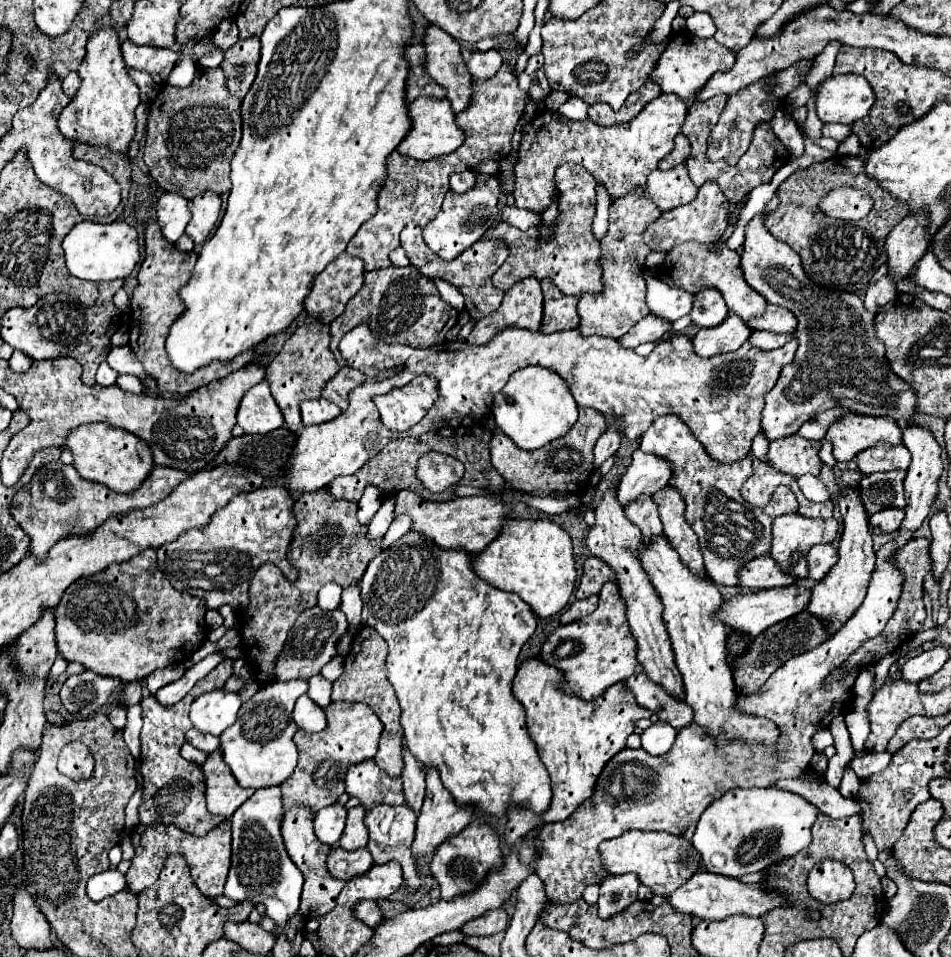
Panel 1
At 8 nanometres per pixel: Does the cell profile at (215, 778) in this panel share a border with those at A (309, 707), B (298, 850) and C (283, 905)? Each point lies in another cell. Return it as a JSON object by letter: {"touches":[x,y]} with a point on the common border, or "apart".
{"A":"apart","B":"apart","C":{"touches":[242,804]}}

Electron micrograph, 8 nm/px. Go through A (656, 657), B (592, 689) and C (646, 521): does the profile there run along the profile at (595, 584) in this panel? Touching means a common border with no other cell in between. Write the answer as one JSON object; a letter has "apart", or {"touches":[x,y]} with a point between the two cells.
{"A":{"touches":[607,564]},"B":{"touches":[604,583]},"C":"apart"}

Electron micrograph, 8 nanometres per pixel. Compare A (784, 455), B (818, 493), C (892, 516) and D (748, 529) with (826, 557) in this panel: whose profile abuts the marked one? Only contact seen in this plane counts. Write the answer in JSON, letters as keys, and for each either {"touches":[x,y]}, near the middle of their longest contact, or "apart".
{"A":"apart","B":"apart","C":"apart","D":"apart"}

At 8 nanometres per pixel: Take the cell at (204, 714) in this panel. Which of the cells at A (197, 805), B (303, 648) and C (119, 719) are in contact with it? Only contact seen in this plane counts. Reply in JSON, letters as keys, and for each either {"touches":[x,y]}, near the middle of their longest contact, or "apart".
{"A":{"touches":[195,699]},"B":"apart","C":"apart"}

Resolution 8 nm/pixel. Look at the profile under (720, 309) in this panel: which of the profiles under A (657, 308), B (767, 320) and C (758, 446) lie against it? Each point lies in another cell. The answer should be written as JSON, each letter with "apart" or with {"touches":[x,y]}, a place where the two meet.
{"A":{"touches":[691,303]},"B":"apart","C":"apart"}

